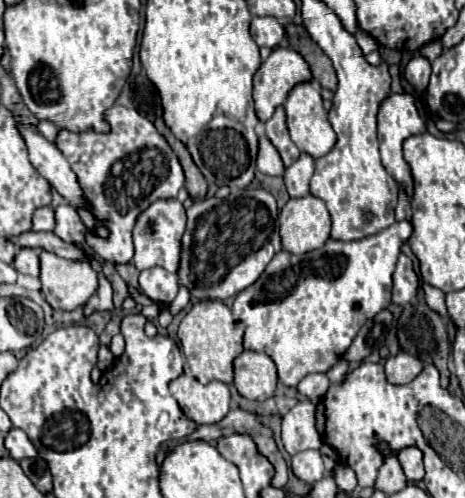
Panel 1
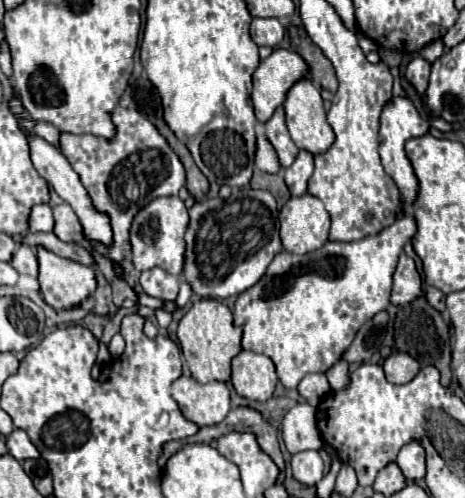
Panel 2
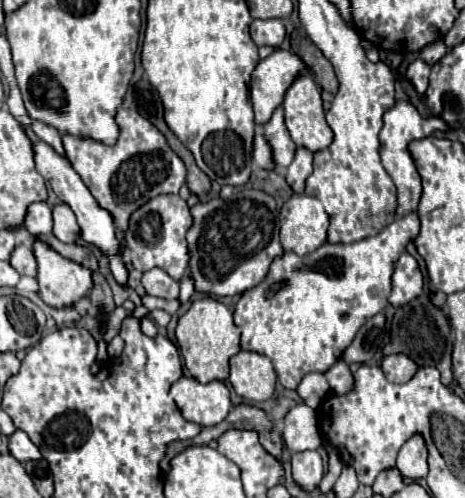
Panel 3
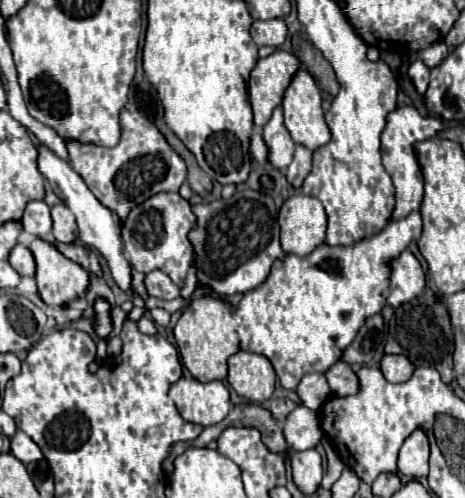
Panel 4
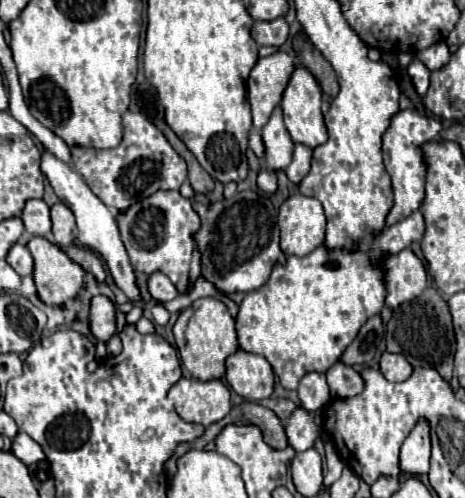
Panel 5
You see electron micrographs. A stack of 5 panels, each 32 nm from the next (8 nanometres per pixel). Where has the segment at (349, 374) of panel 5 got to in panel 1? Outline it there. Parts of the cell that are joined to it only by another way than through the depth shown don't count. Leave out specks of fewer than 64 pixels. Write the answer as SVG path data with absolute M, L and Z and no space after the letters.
M340 360L340 362L338 362L334 368L330 368L326 374L328 374L328 378L330 378L332 384L340 384L340 380L344 380L346 372L348 372L348 362L346 362L346 360Z

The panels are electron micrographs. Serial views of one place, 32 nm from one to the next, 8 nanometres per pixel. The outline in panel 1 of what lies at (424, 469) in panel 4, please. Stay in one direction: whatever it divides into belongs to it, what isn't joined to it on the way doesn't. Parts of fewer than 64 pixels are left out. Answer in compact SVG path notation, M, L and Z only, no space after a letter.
M404 448L398 452L398 460L404 468L404 474L410 482L418 482L424 478L424 464L422 464L422 452L418 448Z

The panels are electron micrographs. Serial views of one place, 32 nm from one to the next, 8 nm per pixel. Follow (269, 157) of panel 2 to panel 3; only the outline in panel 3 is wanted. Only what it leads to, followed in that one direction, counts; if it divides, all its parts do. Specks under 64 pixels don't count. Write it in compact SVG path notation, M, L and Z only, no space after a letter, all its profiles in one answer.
M258 124L256 126L256 136L254 136L254 162L258 168L264 170L274 170L276 164L272 160L272 148L264 138L264 128Z

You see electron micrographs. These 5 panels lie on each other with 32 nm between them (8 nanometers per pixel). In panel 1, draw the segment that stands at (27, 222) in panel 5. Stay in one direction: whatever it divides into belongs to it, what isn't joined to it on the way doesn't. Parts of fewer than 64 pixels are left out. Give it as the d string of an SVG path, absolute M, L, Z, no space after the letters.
M48 206L48 208L38 208L34 212L34 224L32 224L32 230L54 230L54 210Z

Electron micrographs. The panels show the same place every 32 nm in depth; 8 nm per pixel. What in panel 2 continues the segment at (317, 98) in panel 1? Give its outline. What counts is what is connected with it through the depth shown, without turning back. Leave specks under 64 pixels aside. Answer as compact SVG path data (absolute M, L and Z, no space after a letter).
M304 78L290 88L284 110L286 126L300 150L318 156L334 144L334 130L326 122L320 90L314 88L310 78Z

